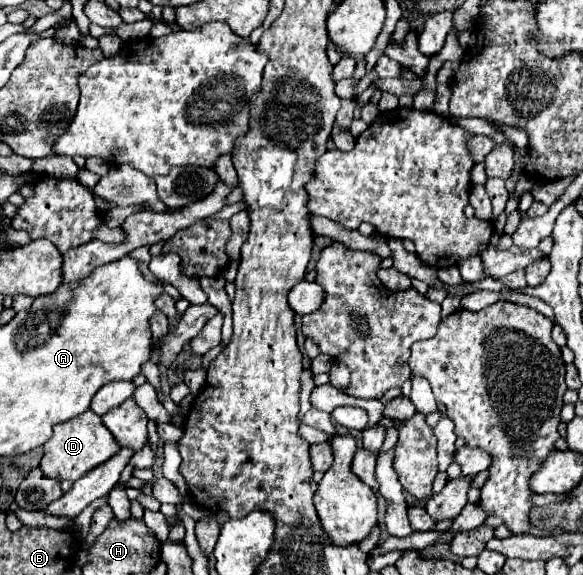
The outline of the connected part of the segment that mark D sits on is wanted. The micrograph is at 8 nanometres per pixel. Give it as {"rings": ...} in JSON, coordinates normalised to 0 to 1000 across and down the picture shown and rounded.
{"rings":[[[149,713],[136,727],[98,737],[91,744],[91,758],[81,765],[81,772],[74,772],[74,797],[67,814],[81,831],[129,838],[142,831],[149,821],[156,821],[160,814],[184,803],[201,786],[204,786],[204,776],[190,758],[190,751],[184,751],[180,737],[160,713]]]}

